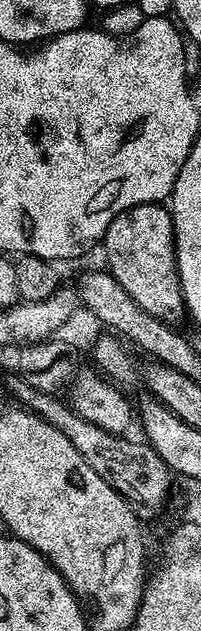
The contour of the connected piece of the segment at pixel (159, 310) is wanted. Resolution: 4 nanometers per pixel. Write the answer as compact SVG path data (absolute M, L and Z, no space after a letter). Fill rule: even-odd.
M163 203L139 204L128 208L106 230L102 249L108 255L107 271L112 273L122 290L162 322L173 326L185 319L184 295L176 269L176 239L172 229L171 211Z

